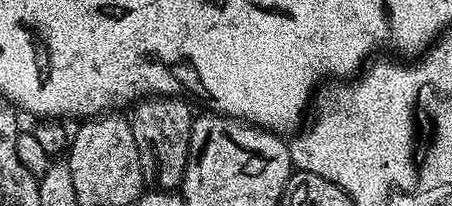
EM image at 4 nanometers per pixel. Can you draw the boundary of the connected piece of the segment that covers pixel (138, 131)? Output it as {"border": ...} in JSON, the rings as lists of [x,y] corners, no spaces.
{"border":[[[149,96],[141,98],[130,110],[134,144],[138,144],[145,183],[161,190],[176,190],[184,181],[194,117],[187,104],[180,96]]]}

